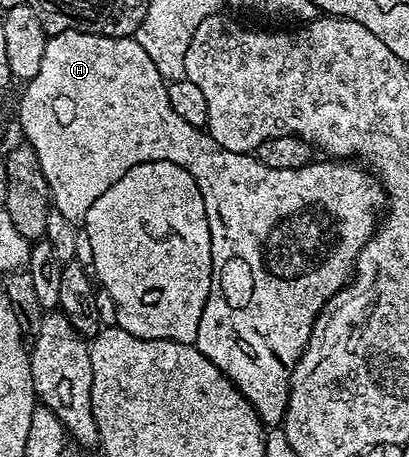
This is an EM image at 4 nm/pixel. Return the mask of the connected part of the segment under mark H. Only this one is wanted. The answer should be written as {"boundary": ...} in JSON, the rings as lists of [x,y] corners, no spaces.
{"boundary":[[[57,32],[49,35],[46,54],[42,54],[42,67],[23,88],[24,97],[20,100],[20,128],[24,131],[23,139],[34,150],[34,154],[38,154],[42,174],[48,183],[51,207],[60,211],[64,218],[73,222],[83,221],[97,198],[106,194],[106,190],[110,190],[110,186],[114,186],[114,182],[118,182],[118,178],[122,178],[126,170],[142,162],[174,162],[174,166],[182,166],[182,170],[186,170],[190,178],[198,182],[198,190],[202,190],[202,202],[206,202],[206,218],[210,222],[212,285],[206,310],[202,310],[202,322],[198,322],[198,338],[194,347],[203,356],[210,358],[210,362],[214,362],[214,366],[222,370],[224,377],[252,403],[261,424],[279,425],[284,419],[284,411],[288,405],[292,371],[308,344],[316,316],[323,308],[328,307],[328,300],[349,283],[354,272],[356,255],[360,253],[362,246],[366,246],[366,242],[378,227],[378,212],[376,216],[375,207],[379,202],[381,205],[382,190],[376,178],[359,163],[337,162],[332,158],[321,159],[321,164],[313,162],[298,170],[274,170],[271,166],[262,166],[262,162],[258,162],[255,155],[248,153],[247,156],[244,153],[247,151],[233,150],[223,144],[216,144],[204,128],[190,126],[190,122],[182,122],[182,118],[174,114],[164,76],[158,74],[158,66],[150,62],[150,54],[146,54],[140,43],[130,36],[89,36],[87,32]]]}

